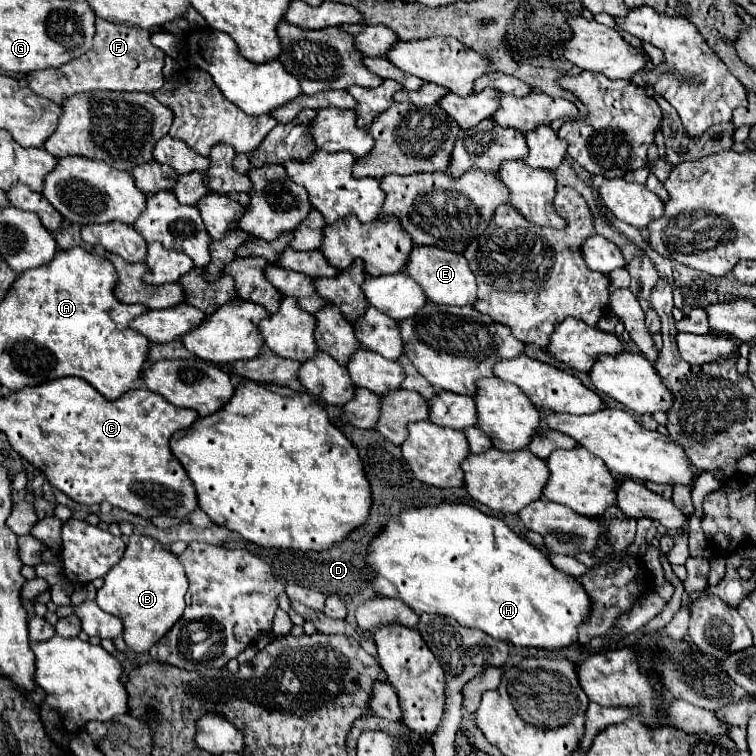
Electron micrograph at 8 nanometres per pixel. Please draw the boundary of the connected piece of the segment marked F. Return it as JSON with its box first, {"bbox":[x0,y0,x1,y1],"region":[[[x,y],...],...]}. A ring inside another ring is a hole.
{"bbox":[26,18,166,104],"region":[[[96,18],[96,34],[94,34],[94,46],[82,54],[80,58],[70,60],[66,66],[60,68],[48,68],[48,70],[36,70],[30,72],[26,76],[28,88],[34,94],[40,94],[44,98],[50,98],[56,104],[62,104],[62,98],[70,96],[70,94],[78,94],[78,92],[86,92],[86,90],[126,90],[126,92],[154,92],[158,90],[158,86],[162,86],[164,82],[164,58],[166,54],[156,48],[150,42],[150,32],[140,28],[140,26],[122,26],[122,24],[114,24],[114,22],[106,22],[102,18]]]}

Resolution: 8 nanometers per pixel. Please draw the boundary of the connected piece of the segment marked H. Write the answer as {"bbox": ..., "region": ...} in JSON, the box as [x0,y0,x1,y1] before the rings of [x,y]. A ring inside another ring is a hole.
{"bbox":[364,504,590,650],"region":[[[438,504],[438,506],[424,506],[424,508],[406,508],[400,512],[398,518],[390,518],[384,528],[380,530],[380,534],[370,542],[370,548],[364,556],[366,566],[372,568],[374,572],[374,592],[376,596],[384,596],[384,598],[398,598],[402,600],[406,606],[410,606],[416,614],[442,614],[442,616],[452,616],[456,618],[462,626],[470,626],[470,628],[480,628],[486,634],[510,642],[514,646],[520,648],[542,648],[542,650],[556,650],[556,648],[564,648],[574,640],[574,630],[578,630],[578,622],[582,622],[582,618],[586,618],[586,610],[590,610],[590,602],[586,602],[586,592],[582,590],[582,586],[578,586],[576,578],[570,574],[560,574],[560,570],[554,570],[554,566],[550,566],[550,560],[532,544],[528,544],[524,538],[520,538],[518,534],[514,534],[500,518],[488,516],[484,512],[480,512],[474,506],[468,504]]]}

